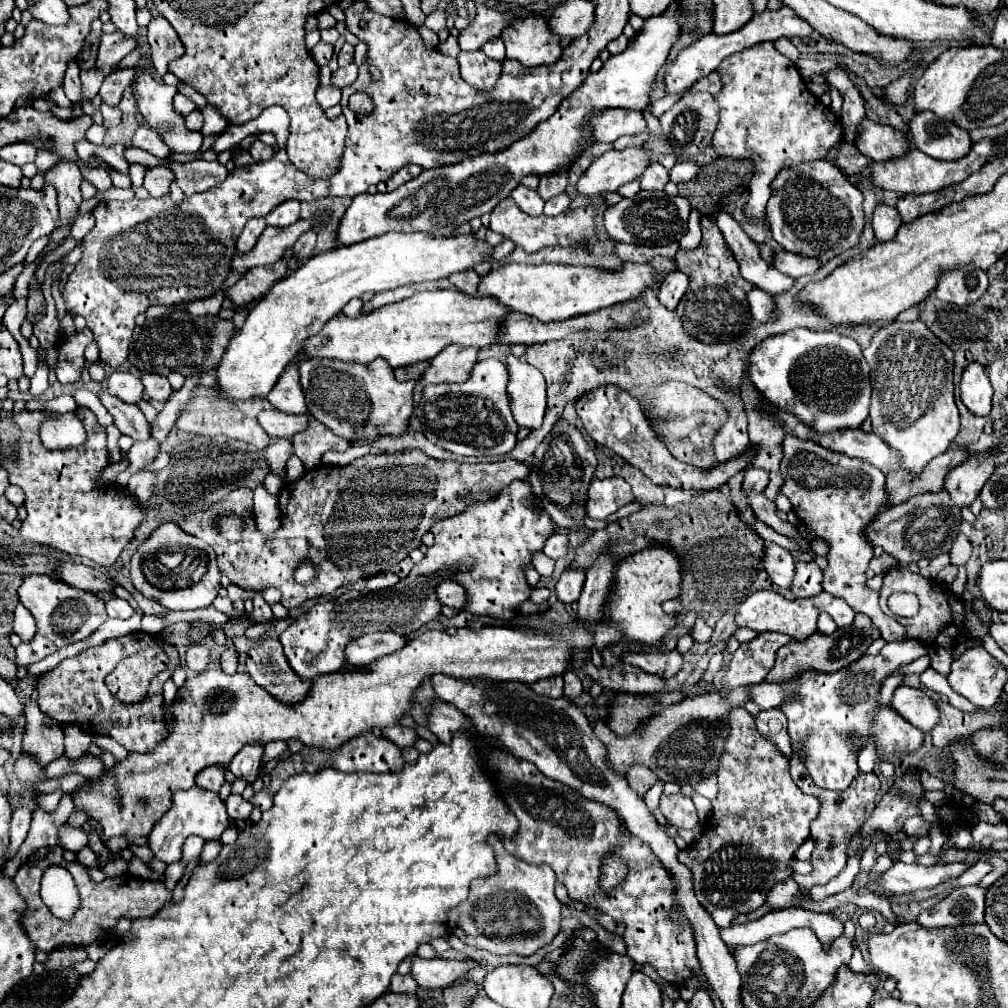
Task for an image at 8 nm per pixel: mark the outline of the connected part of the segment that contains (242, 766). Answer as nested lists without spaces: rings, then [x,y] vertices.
[[[260,743],[246,745],[246,747],[242,747],[242,751],[238,751],[238,755],[232,757],[232,761],[228,763],[228,769],[238,779],[246,779],[248,783],[254,783],[258,777],[258,767],[260,767],[262,755],[264,755],[264,745],[260,745]]]

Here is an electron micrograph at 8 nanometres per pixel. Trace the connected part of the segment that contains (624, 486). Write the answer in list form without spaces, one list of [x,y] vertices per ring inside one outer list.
[[[620,477],[592,479],[586,499],[586,515],[590,519],[608,519],[620,507],[634,499],[630,485]]]

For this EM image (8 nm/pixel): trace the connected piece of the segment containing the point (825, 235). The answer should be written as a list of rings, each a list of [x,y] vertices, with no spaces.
[[[818,159],[812,161],[810,167],[798,167],[798,171],[780,171],[780,175],[772,181],[772,197],[766,205],[766,217],[774,239],[784,251],[800,253],[826,263],[858,245],[864,229],[862,193],[836,165],[826,159]]]

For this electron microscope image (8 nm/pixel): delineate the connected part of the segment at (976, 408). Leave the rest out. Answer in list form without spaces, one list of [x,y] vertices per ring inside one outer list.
[[[970,363],[970,367],[966,367],[960,381],[960,391],[962,391],[962,403],[968,407],[970,413],[980,417],[990,413],[992,385],[982,365]]]

